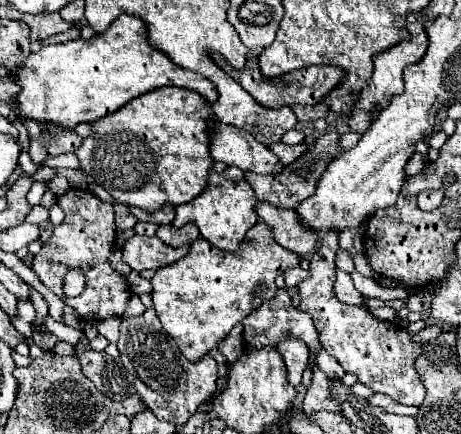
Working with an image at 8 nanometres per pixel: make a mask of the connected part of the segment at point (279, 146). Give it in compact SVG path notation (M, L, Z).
M276 142L272 144L272 152L284 162L284 164L292 164L296 158L302 156L302 152L308 150L308 144L296 144L296 146L288 146L288 144L282 144L282 142Z

